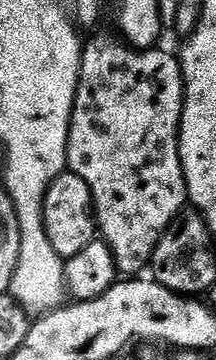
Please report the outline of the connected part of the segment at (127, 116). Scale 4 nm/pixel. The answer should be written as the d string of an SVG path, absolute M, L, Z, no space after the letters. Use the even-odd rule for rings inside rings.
M117 34L114 35L94 35L90 40L85 40L82 48L82 68L79 69L78 91L75 94L74 109L70 119L66 162L69 170L79 175L87 183L93 209L96 212L98 231L114 255L117 270L123 276L134 277L141 272L138 270L142 266L145 268L151 262L154 244L158 242L163 231L169 227L172 220L179 215L188 203L186 178L182 172L182 162L180 161L180 153L178 152L178 129L182 125L184 84L182 81L182 64L175 56L173 59L168 52L158 51L159 49L131 47L129 43L123 41Z

